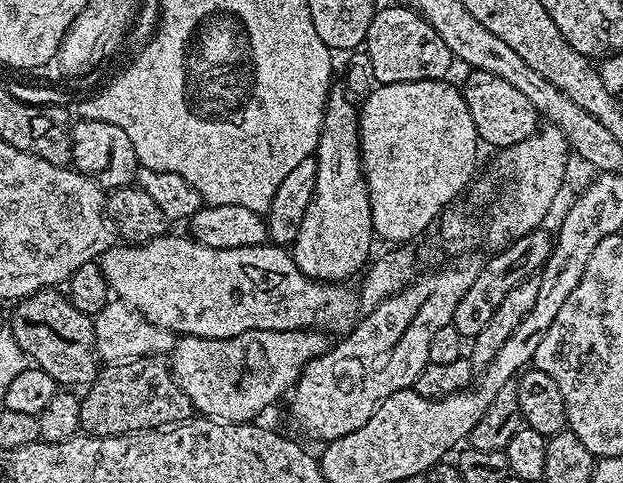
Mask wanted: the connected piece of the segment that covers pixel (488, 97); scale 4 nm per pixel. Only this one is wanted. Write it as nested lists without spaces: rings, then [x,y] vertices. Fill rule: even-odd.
[[[469,70],[467,74],[468,80],[462,83],[462,94],[470,109],[470,117],[474,117],[476,138],[481,144],[489,143],[495,149],[503,149],[514,146],[518,141],[526,141],[526,137],[536,134],[537,111],[519,89],[510,85],[510,81],[502,81],[502,77],[489,71]]]

